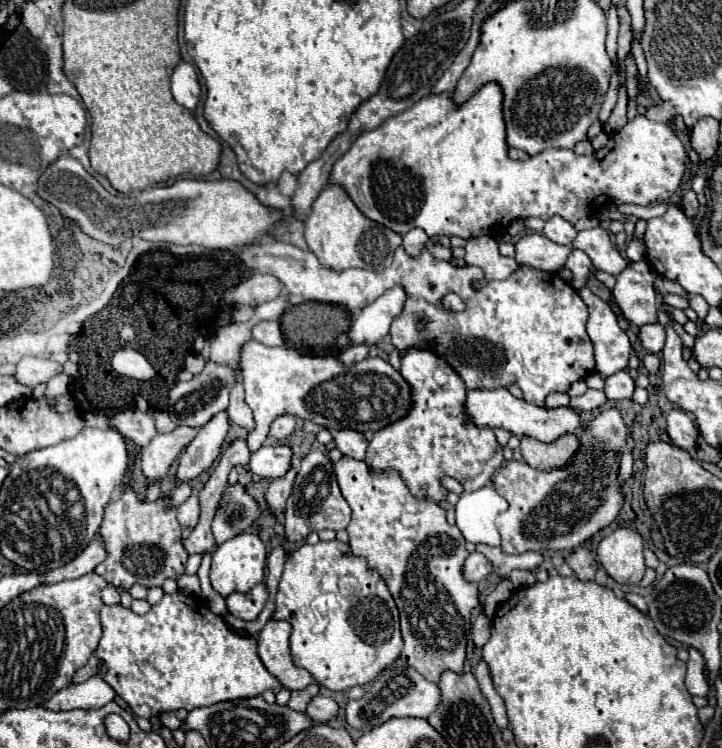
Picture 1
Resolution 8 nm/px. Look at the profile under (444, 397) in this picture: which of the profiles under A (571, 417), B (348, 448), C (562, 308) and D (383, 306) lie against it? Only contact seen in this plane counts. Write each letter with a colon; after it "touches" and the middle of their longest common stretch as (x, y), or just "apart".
A: touches (470, 418)
B: touches (365, 451)
C: touches (443, 358)
D: apart

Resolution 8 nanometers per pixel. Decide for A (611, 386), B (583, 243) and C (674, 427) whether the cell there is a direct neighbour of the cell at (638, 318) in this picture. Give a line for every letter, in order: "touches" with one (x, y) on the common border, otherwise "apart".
A: apart
B: touches (623, 269)
C: apart

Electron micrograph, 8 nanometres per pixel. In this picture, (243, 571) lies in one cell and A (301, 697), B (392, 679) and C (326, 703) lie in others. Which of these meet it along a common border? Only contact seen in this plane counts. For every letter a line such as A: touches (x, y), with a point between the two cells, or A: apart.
A: apart
B: apart
C: apart

